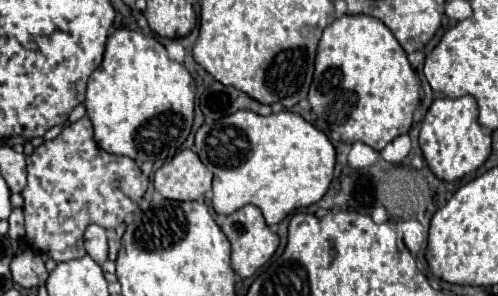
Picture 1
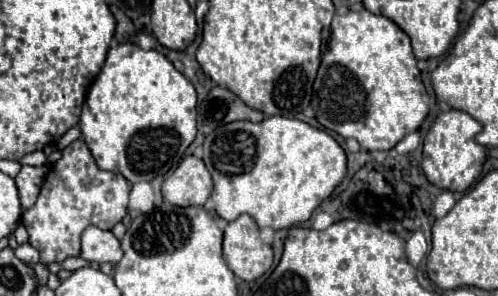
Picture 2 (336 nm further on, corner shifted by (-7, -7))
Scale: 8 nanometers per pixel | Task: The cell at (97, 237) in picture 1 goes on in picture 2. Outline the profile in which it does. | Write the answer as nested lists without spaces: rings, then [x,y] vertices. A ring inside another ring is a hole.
[[[90,225],[82,233],[82,249],[80,257],[86,261],[96,261],[96,263],[118,263],[122,259],[122,249],[120,241],[114,237],[112,231],[104,231],[100,227]]]

